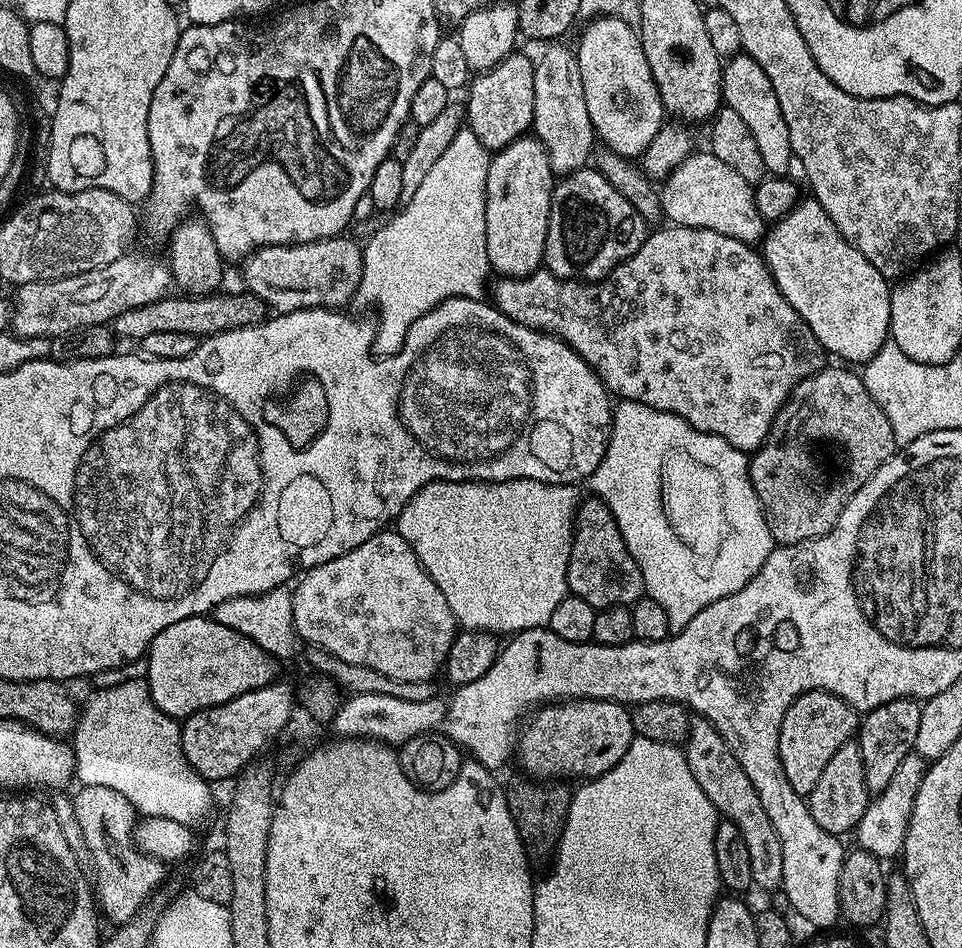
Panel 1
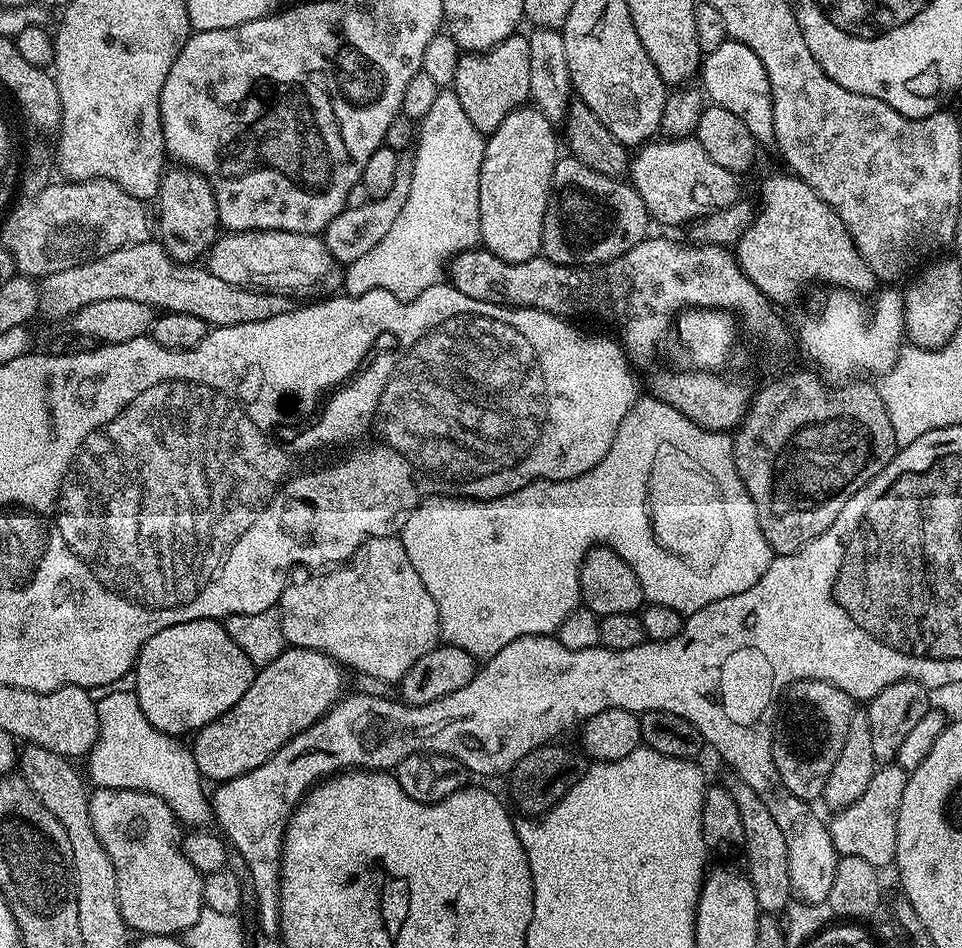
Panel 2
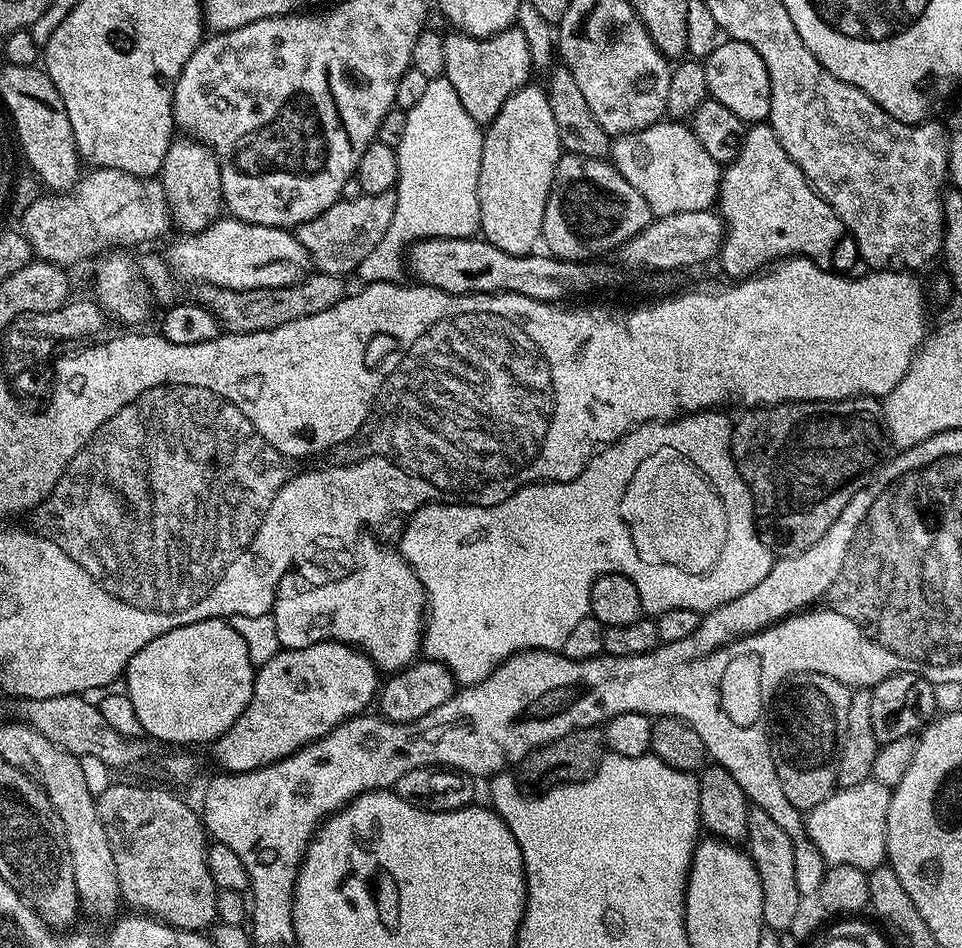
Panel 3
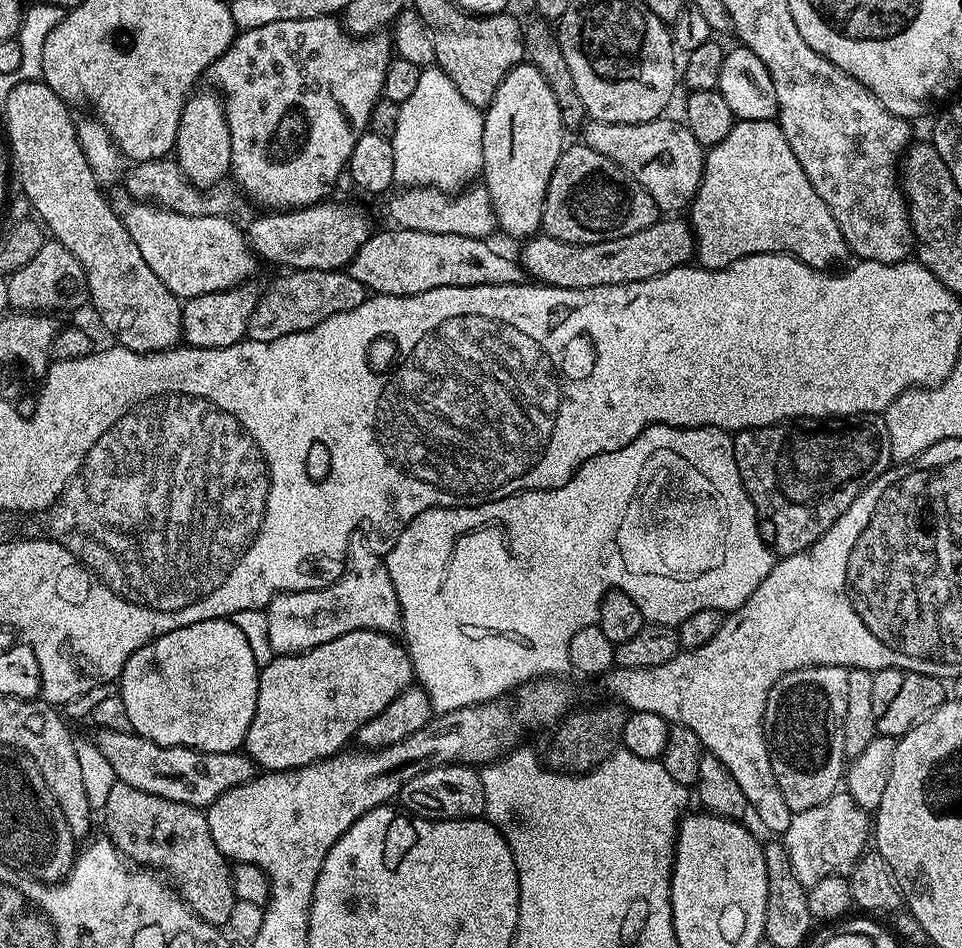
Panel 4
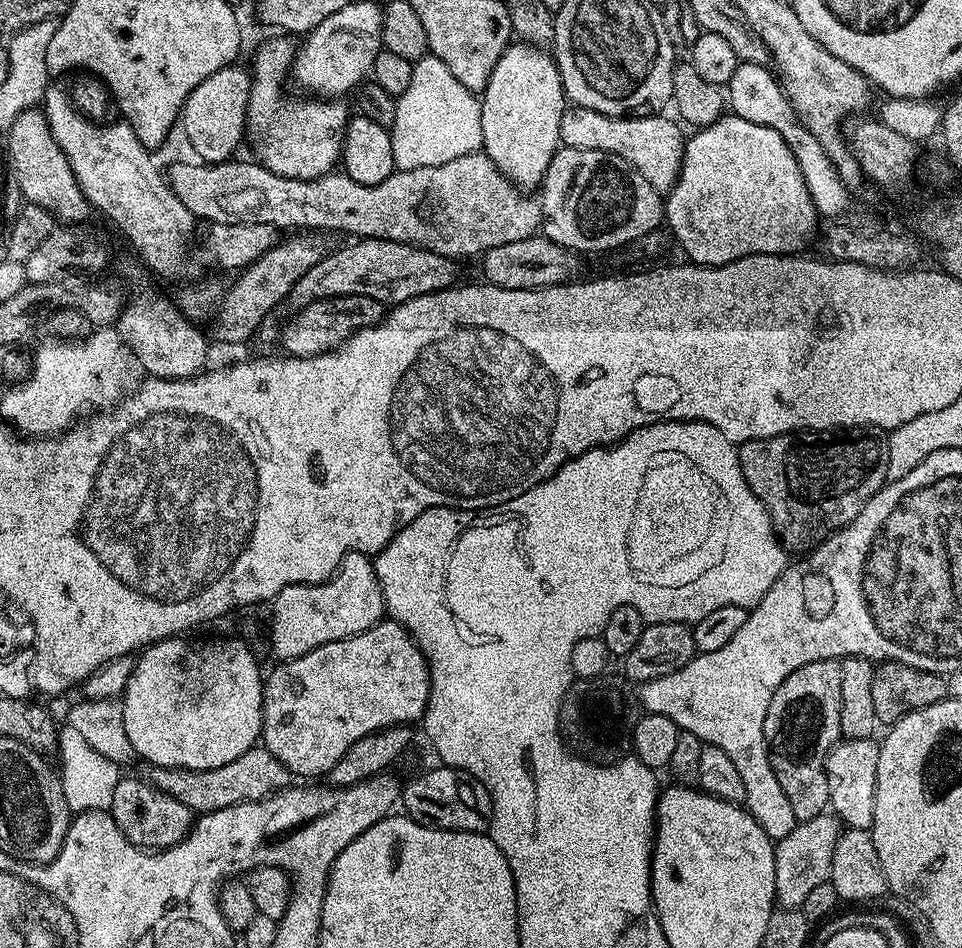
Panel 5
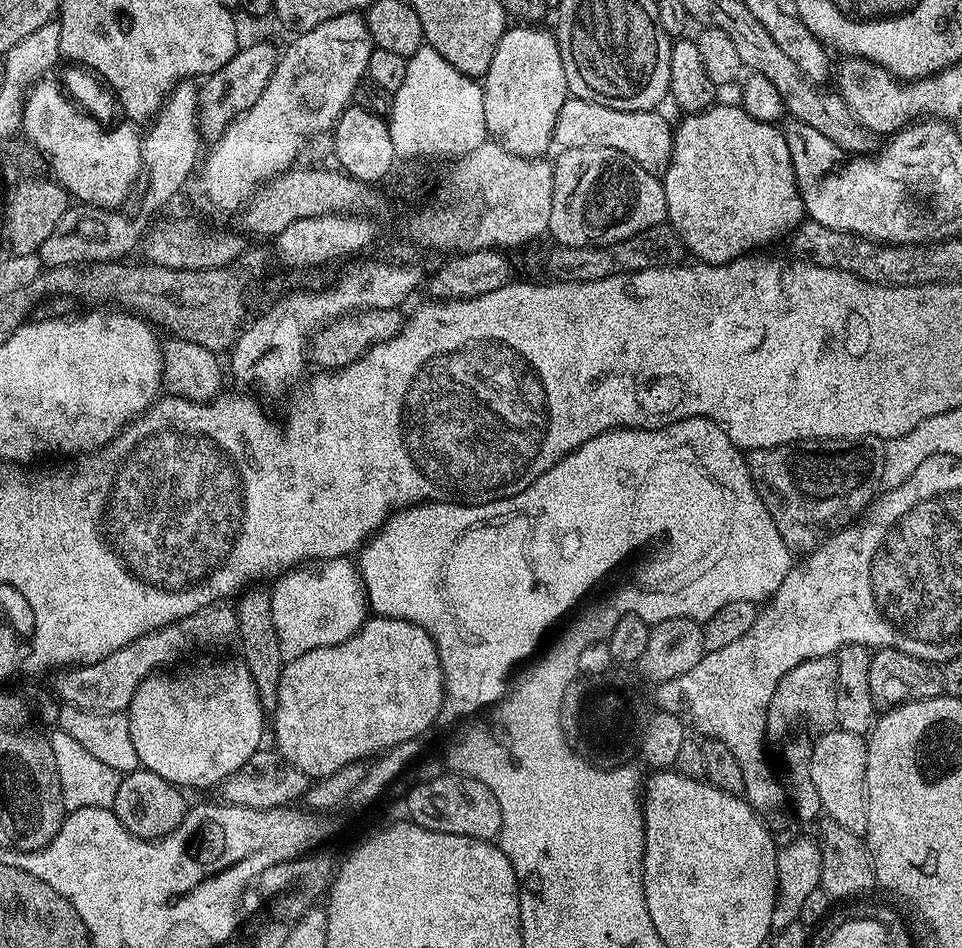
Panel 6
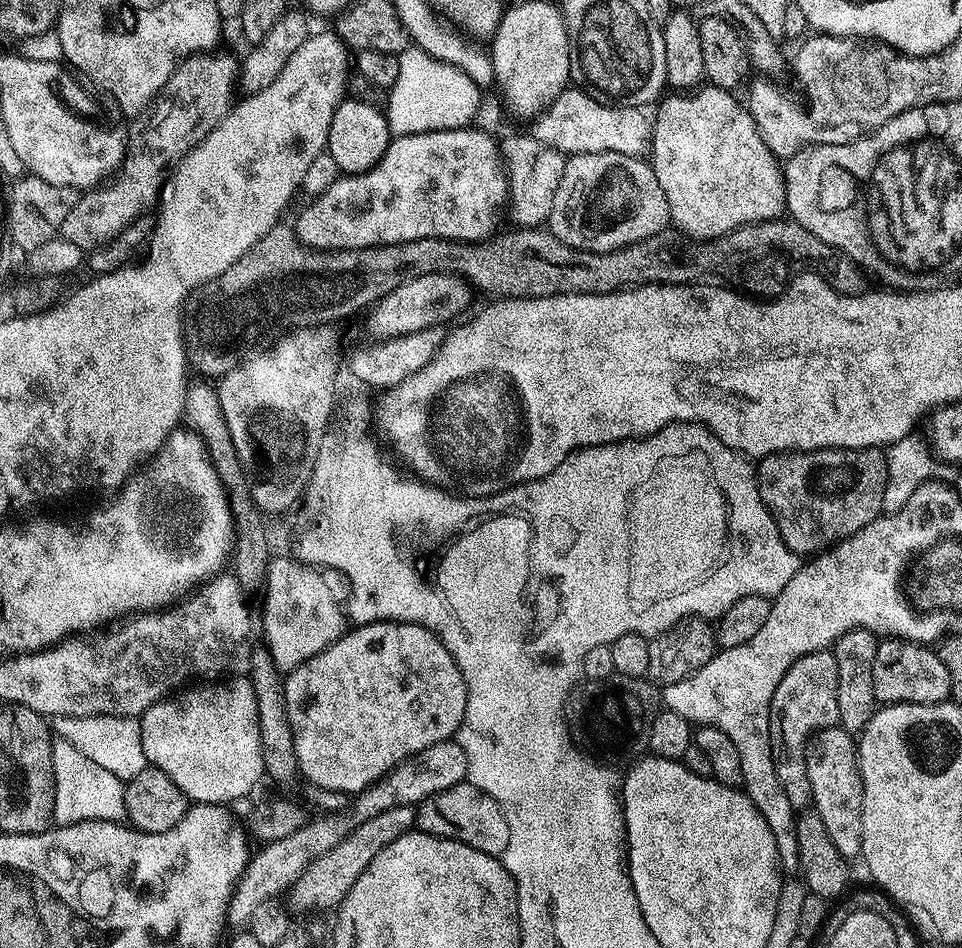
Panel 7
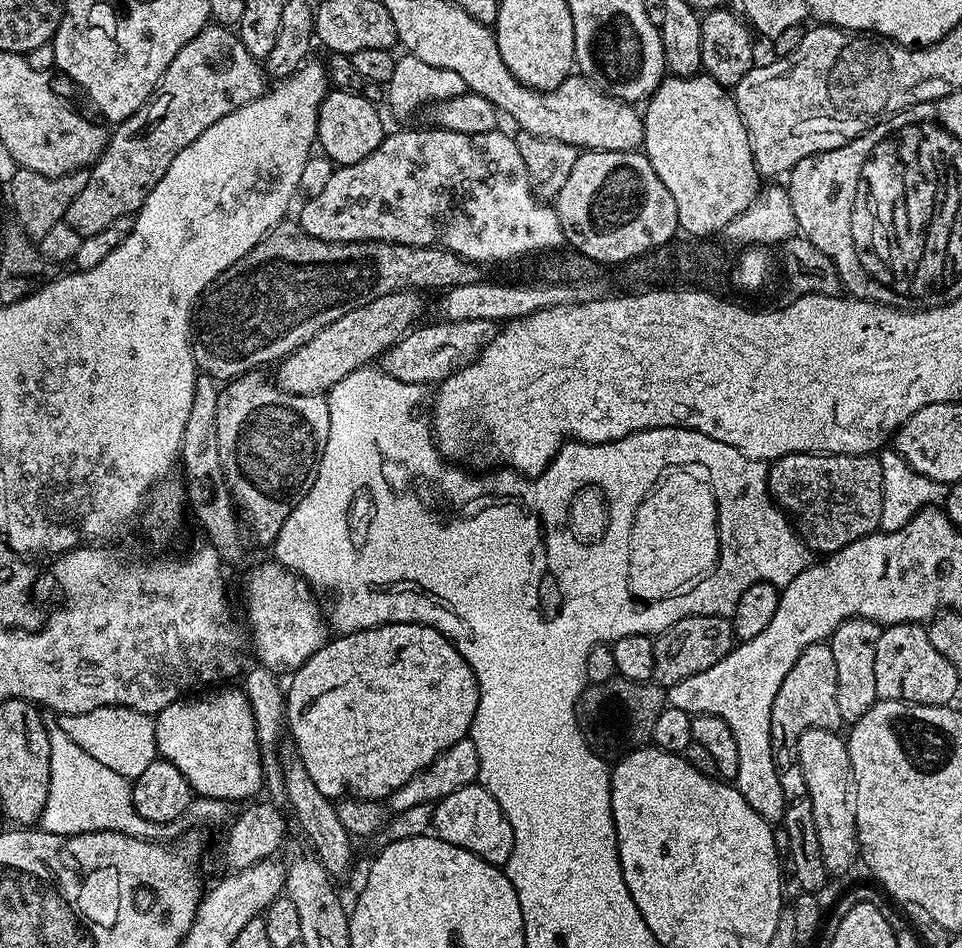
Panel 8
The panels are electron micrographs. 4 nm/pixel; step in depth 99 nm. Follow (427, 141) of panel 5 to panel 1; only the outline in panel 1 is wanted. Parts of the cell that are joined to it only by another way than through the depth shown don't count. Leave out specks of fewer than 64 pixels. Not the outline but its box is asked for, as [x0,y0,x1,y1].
[355,126,490,357]

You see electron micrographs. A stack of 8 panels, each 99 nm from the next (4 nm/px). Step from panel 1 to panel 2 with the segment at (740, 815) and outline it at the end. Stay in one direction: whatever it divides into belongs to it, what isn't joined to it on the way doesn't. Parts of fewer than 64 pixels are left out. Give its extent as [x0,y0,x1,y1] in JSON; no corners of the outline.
[726,778,794,914]

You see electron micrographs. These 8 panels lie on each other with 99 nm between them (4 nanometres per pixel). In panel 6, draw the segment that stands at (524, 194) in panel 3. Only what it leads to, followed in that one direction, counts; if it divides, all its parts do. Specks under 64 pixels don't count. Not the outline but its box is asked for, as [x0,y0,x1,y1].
[482,26,570,157]

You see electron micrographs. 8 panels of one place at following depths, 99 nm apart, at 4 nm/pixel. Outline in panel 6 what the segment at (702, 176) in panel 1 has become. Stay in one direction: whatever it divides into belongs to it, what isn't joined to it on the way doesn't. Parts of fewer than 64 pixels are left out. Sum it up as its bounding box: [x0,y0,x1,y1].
[552,98,674,174]

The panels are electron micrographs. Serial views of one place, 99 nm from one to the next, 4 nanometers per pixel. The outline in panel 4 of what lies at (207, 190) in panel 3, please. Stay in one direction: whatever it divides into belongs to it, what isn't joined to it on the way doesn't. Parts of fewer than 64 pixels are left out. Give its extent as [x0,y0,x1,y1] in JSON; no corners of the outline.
[174,91,232,186]

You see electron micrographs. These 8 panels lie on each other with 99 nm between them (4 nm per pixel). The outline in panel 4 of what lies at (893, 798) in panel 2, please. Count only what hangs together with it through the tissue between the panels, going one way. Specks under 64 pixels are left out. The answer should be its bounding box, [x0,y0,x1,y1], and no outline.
[782,790,870,889]

